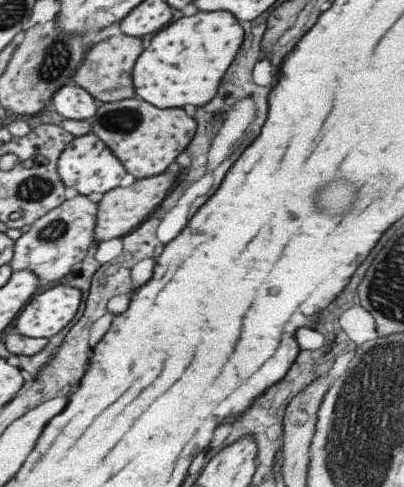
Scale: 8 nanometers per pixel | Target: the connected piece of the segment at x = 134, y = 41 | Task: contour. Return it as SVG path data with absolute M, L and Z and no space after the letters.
M115 35L105 41L100 41L87 49L82 61L83 65L77 68L73 75L73 83L85 89L91 96L99 101L121 101L135 97L135 89L131 83L131 73L137 57L143 53L143 41L139 37Z

